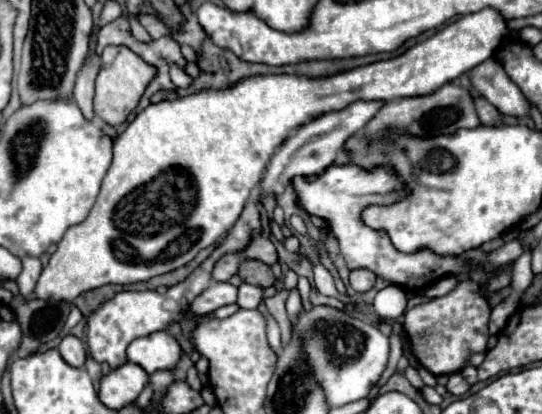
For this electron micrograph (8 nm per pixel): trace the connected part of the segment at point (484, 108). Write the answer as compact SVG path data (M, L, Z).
M481 96L475 98L475 110L477 110L477 116L479 116L481 124L485 124L485 126L493 126L493 124L499 124L499 122L501 122L497 108L495 108L493 104L489 104L489 102L487 102L485 98L481 98Z

